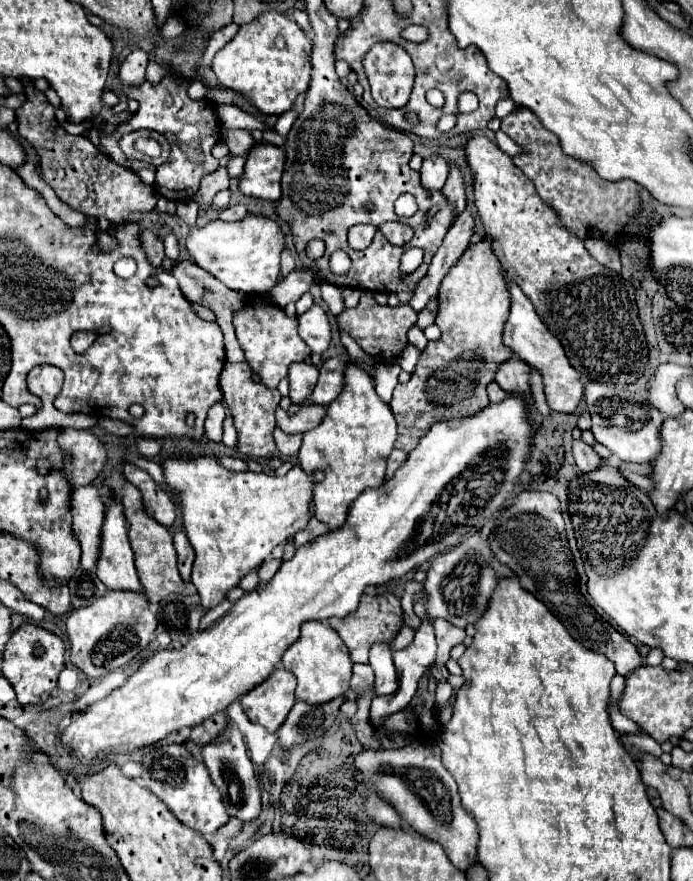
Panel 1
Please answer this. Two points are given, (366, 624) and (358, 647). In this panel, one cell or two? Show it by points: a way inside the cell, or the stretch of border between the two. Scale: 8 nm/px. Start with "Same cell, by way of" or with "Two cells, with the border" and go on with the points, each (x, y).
Same cell, by way of (363, 636)

